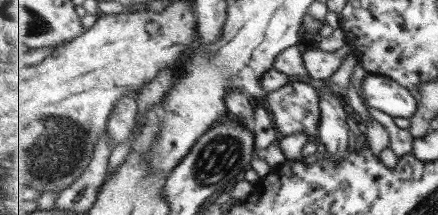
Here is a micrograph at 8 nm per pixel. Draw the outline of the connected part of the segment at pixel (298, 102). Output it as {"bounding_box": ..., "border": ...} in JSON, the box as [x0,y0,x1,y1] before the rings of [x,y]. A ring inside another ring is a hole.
{"bounding_box":[266,81,322,138],"border":[[[294,81],[270,92],[266,98],[282,138],[296,132],[310,136],[319,134],[322,111],[318,88],[306,82]]]}

